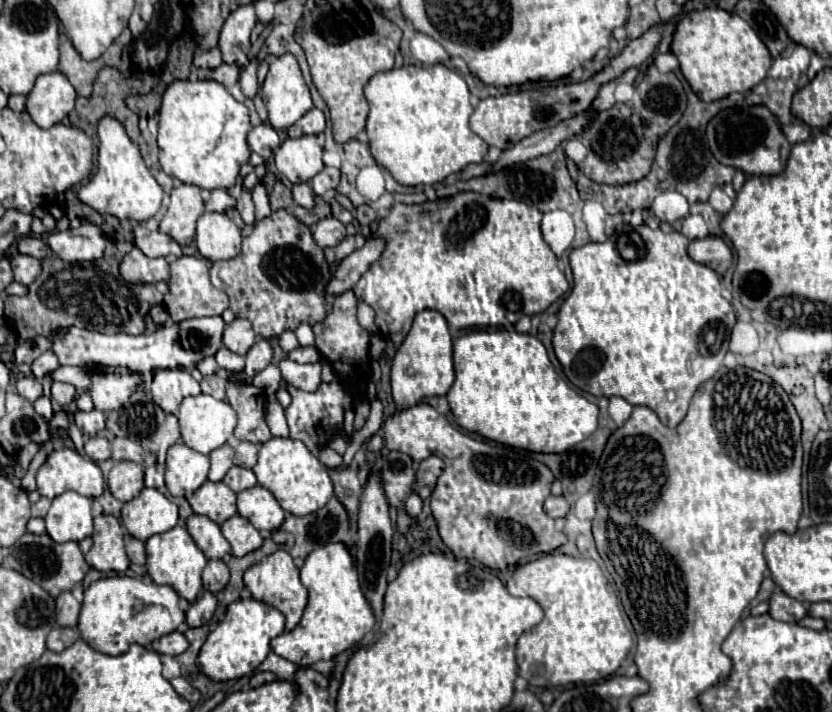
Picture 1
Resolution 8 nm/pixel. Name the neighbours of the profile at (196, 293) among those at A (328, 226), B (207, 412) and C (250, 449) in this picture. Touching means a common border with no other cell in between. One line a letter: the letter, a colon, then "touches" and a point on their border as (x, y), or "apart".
A: apart
B: apart
C: apart

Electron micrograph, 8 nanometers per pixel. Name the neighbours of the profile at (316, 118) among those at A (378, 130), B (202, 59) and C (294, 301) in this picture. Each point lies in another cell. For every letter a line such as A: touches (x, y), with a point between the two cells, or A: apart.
A: apart
B: apart
C: apart

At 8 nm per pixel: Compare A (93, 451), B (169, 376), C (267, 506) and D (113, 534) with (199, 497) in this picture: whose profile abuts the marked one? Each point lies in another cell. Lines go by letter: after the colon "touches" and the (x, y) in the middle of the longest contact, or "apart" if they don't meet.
A: apart
B: apart
C: touches (236, 503)
D: apart

